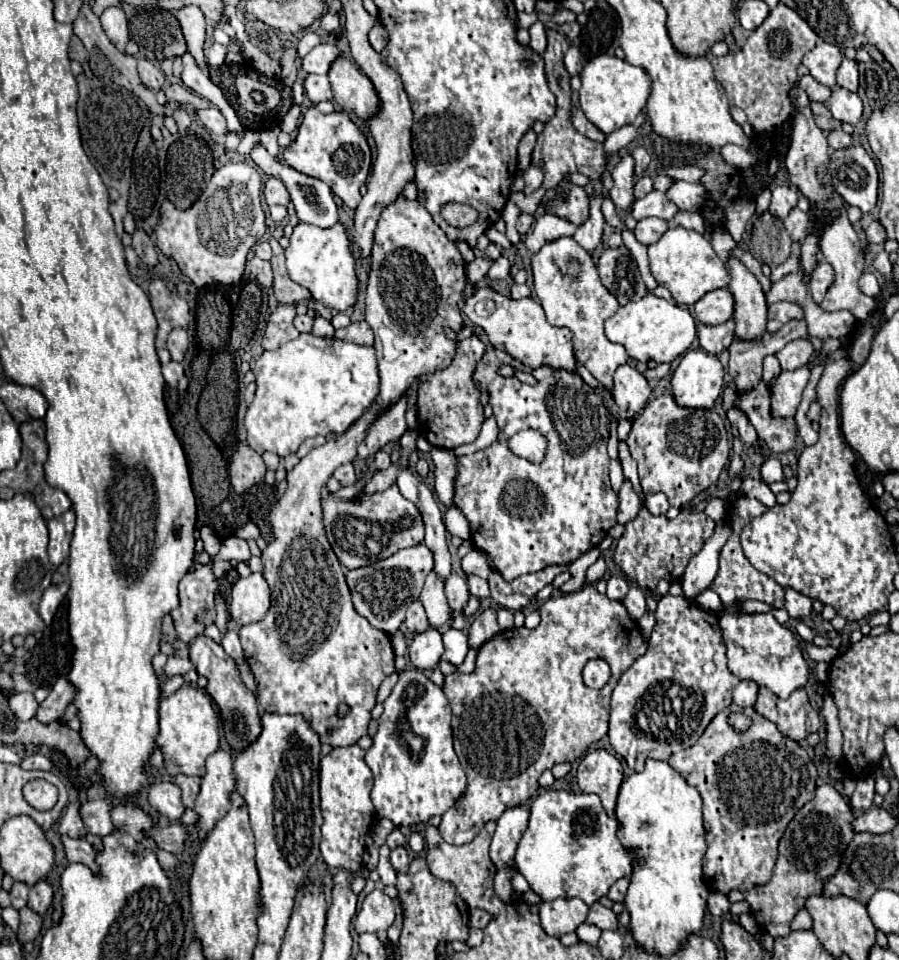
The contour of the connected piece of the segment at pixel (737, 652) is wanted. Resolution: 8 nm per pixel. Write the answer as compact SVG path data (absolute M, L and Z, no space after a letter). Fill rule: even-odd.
M721 613L719 629L723 633L723 641L727 647L729 669L739 679L755 681L757 685L765 685L777 697L787 699L795 689L801 689L809 681L809 665L801 651L801 645L791 629L777 623L771 613Z

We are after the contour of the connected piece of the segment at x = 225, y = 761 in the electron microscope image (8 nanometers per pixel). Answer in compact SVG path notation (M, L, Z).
M217 749L207 757L207 773L201 781L201 791L195 801L195 811L199 813L197 841L201 841L215 827L215 823L227 815L233 791L233 751Z

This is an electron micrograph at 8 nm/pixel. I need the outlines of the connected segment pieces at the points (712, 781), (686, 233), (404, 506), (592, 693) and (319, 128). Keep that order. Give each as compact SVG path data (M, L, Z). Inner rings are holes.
M735 703L723 713L715 715L715 721L705 729L703 737L691 747L669 757L669 765L701 793L703 799L703 827L707 833L707 853L703 857L703 879L713 891L729 895L729 891L749 891L757 885L765 885L771 879L771 871L777 859L777 843L783 837L789 821L795 813L813 799L817 769L805 749L785 737L771 721L755 713L753 707L741 709ZM731 713L745 713L753 719L753 725L745 731L735 731L729 725Z
M685 227L667 229L657 243L649 245L649 263L651 263L651 273L655 281L665 285L679 305L693 305L705 293L727 287L727 281L729 281L727 267L713 251L709 239Z
M397 485L349 503L337 501L329 495L327 501L323 501L323 523L335 555L347 569L357 569L387 559L405 547L423 543L425 537L419 509L399 493Z
M583 585L583 587L581 587L579 591L575 591L575 593L569 593L569 595L555 595L555 597L551 597L551 599L547 599L547 601L541 605L539 615L541 615L541 623L539 623L535 629L527 629L525 625L523 625L523 627L513 627L513 629L507 629L507 631L497 633L497 635L491 637L487 643L483 643L483 645L479 647L479 653L477 653L477 667L475 667L475 671L473 671L471 675L451 673L451 675L445 677L443 693L447 695L449 705L451 705L451 711L453 711L451 727L453 727L455 753L457 753L457 757L459 757L459 761L461 761L465 773L467 773L467 781L469 781L467 793L465 793L451 809L447 809L447 811L443 813L443 819L441 819L441 825L439 825L441 837L443 837L447 843L451 843L451 845L465 845L465 843L469 843L469 841L483 829L483 825L485 825L489 819L497 821L497 819L503 815L505 809L499 809L499 801L501 801L501 799L499 799L499 797L501 797L499 791L501 791L503 787L509 787L511 793L513 793L509 805L505 805L505 807L525 805L525 803L537 793L537 789L539 789L539 777L541 777L541 773L543 773L545 769L551 769L553 765L565 763L565 761L567 761L567 763L579 761L579 757L581 757L583 753L587 753L587 749L589 749L593 743L597 743L597 741L607 733L609 711L611 711L611 707L609 707L609 697L611 697L613 687L619 683L619 677L633 665L633 661L635 661L637 657L641 657L641 655L647 651L647 643L645 643L645 639L641 637L641 633L637 631L639 627L637 627L637 623L629 617L629 613L627 613L627 609L623 607L623 603L611 601L607 595L601 595L593 585ZM595 657L603 657L603 659L611 665L611 679L609 679L609 683L607 683L603 689L589 689L589 687L585 687L585 683L583 683L583 679L581 679L581 669L583 669L583 665L585 665L589 659L595 659Z
M309 107L303 117L303 123L299 125L295 143L285 147L283 151L283 161L305 175L325 181L345 205L355 209L361 201L359 187L367 181L369 175L371 151L363 133L357 129L357 125L349 119L347 113L335 111L331 115L323 115L317 111L317 107Z

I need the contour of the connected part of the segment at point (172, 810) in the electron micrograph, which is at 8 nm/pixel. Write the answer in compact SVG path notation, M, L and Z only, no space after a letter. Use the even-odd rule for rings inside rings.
M153 783L147 791L147 803L159 815L177 821L185 807L181 803L181 789L175 783Z

